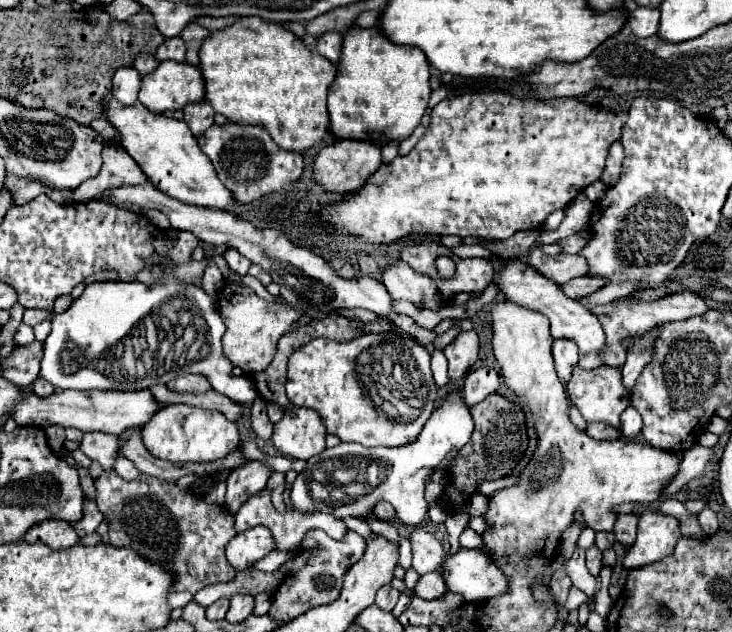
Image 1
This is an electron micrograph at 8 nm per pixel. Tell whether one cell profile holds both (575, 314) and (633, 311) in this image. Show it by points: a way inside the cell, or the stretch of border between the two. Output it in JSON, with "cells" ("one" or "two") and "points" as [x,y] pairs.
{"cells":"two","points":[[579,355],[601,354],[606,345],[606,335],[602,324],[600,324],[598,317],[591,313],[591,309]]}

